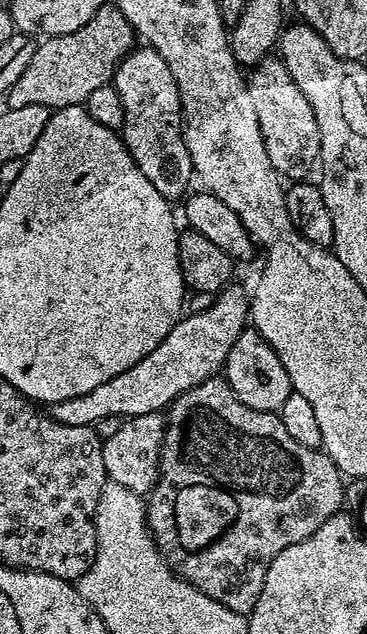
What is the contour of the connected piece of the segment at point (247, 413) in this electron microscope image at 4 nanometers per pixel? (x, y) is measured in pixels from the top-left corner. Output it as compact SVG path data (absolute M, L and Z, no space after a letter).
M223 376L207 378L202 384L182 392L182 396L178 396L168 407L164 440L160 448L159 478L146 498L148 528L152 531L156 547L160 550L161 556L167 560L170 569L176 571L194 588L206 592L206 596L210 596L210 600L218 600L218 604L226 604L226 608L239 614L245 616L251 614L254 604L258 604L258 596L262 596L262 584L266 580L266 572L270 568L274 556L278 556L278 552L290 548L290 544L298 544L302 540L306 540L306 536L310 536L318 528L322 528L322 524L326 524L326 520L330 520L330 516L341 513L345 502L345 479L323 449L311 450L304 447L303 444L298 444L298 440L292 439L290 432L286 432L279 413L271 410L255 410L242 404L242 400L238 400L238 396L234 396L227 378Z

